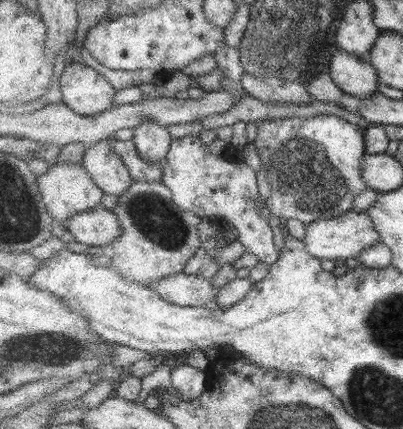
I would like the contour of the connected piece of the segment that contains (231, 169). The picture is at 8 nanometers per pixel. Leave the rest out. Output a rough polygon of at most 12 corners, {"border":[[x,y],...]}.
{"border":[[173,140],[162,181],[181,208],[223,219],[247,251],[281,257],[256,172]]}

